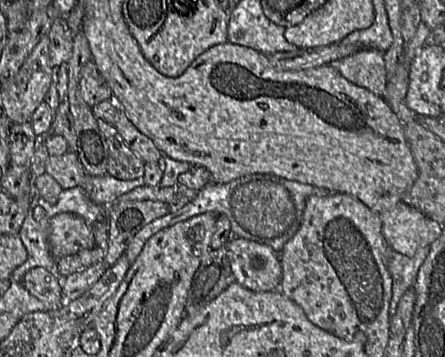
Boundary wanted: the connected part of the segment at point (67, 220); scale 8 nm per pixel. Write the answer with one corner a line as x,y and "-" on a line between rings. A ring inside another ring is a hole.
60,213
50,219
48,242
52,256
58,261
94,245
91,227
82,218

